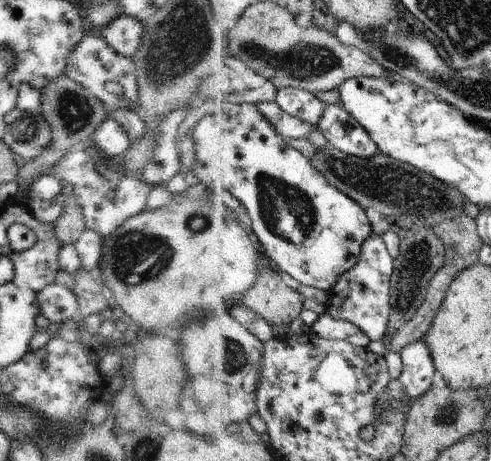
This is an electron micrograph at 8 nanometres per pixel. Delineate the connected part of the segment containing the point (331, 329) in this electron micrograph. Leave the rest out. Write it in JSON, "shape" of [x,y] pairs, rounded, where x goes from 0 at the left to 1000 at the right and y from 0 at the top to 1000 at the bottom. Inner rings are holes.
{"shape":[[[666,677],[652,685],[652,694],[635,711],[656,733],[703,738],[727,753],[747,755],[758,742],[731,707],[707,694],[682,692]]]}

